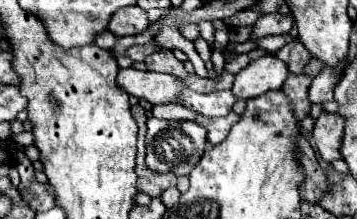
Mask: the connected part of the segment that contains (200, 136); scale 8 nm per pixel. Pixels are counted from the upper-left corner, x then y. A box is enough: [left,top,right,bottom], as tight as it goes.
[147,118,207,176]

